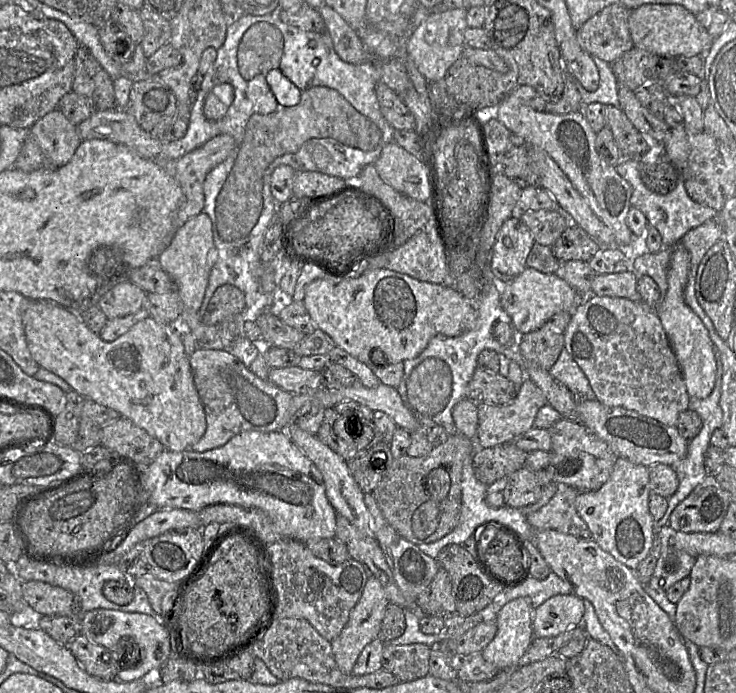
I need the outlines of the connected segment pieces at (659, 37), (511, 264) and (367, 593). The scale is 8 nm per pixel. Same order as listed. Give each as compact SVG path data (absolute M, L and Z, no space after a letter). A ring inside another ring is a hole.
M645 4L631 10L629 29L635 47L660 57L702 56L713 40L693 13L676 4Z
M519 218L504 222L491 255L492 274L500 286L510 283L525 270L534 243L532 233Z
M373 575L370 576L359 601L350 612L348 622L341 633L331 641L333 655L341 672L351 674L364 647L378 637L388 604L389 600L380 581Z

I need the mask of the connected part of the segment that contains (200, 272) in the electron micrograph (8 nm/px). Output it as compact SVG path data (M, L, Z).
M204 212L189 219L181 228L179 228L168 247L158 257L158 261L163 269L175 282L176 291L179 293L184 304L184 309L179 320L179 327L182 330L182 334L188 332L193 333L195 341L197 342L197 348L199 344L213 341L218 335L218 330L216 328L207 327L202 323L199 311L209 282L211 270L217 262L217 259L218 251L213 240L211 219Z

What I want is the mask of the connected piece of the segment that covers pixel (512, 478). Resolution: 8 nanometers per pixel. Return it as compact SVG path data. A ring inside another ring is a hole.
M526 466L510 474L507 479L505 505L520 509L540 499L543 486Z

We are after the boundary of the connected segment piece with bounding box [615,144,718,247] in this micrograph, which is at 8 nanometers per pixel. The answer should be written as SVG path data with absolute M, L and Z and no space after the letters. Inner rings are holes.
M662 144L653 148L641 157L625 158L615 167L617 173L632 187L631 205L640 210L647 218L648 224L656 228L662 237L663 247L674 247L684 235L709 220L717 219L717 211L692 200L685 189L683 180L678 175L675 189L667 195L659 195L648 190L641 181L639 162L653 163L663 156Z

